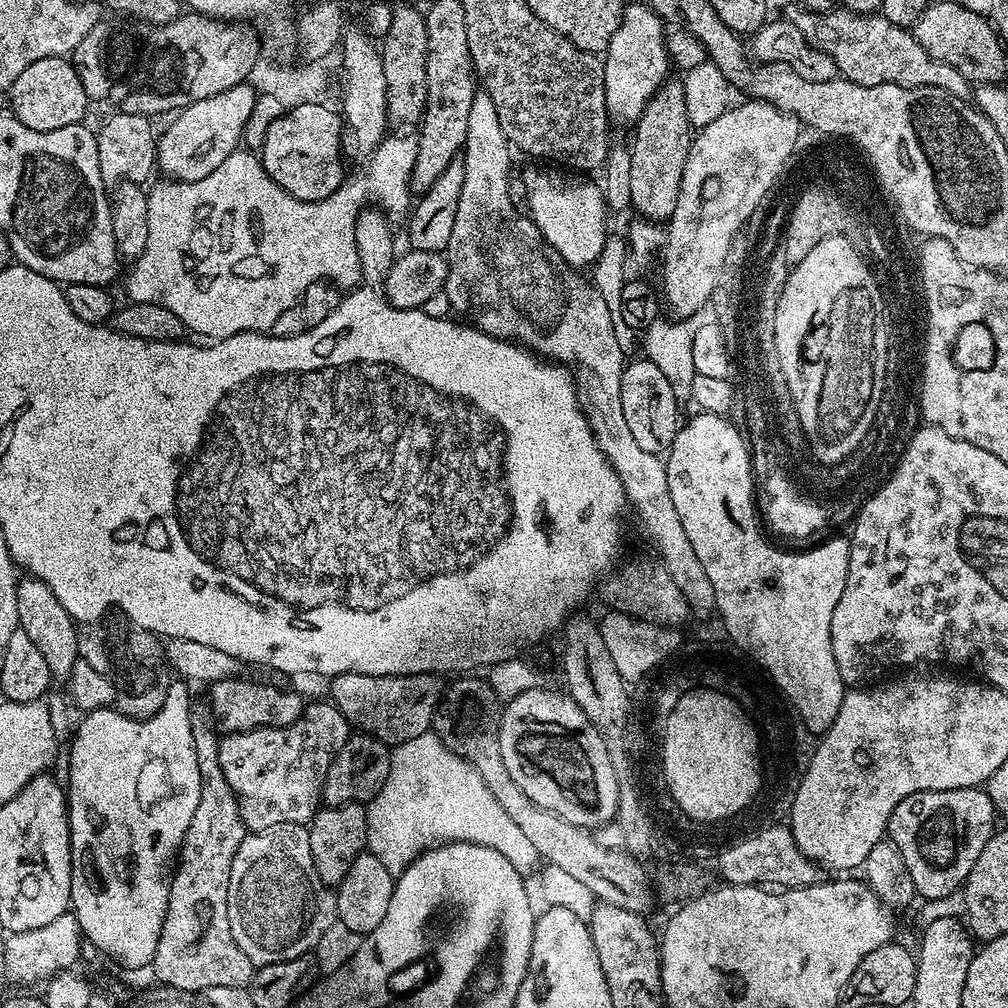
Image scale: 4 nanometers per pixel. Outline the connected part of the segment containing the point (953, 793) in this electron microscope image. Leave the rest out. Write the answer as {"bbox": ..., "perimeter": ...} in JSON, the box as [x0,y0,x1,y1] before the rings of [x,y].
{"bbox":[886,786,998,901],"perimeter":[[[980,786],[910,794],[894,806],[886,836],[906,858],[916,891],[925,901],[946,898],[963,889],[974,866],[981,863],[982,850],[997,831],[996,811],[998,805]]]}

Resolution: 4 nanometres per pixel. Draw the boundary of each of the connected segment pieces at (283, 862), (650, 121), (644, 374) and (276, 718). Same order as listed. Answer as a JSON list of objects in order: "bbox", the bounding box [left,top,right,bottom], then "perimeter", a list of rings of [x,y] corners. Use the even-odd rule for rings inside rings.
[{"bbox":[232,824,334,966],"perimeter":[[[276,824],[272,828],[249,831],[232,857],[235,859],[234,874],[240,874],[240,906],[244,896],[244,922],[240,914],[233,932],[244,948],[246,958],[259,966],[311,953],[326,926],[334,923],[334,892],[316,873],[307,827],[303,824]]]},{"bbox":[628,79,694,222],"perimeter":[[[665,79],[660,91],[642,110],[634,122],[636,133],[628,148],[630,156],[631,207],[640,212],[643,219],[667,222],[678,206],[678,190],[682,190],[682,170],[686,170],[686,158],[692,149],[694,129],[686,114],[683,79]]]},{"bbox":[622,358,678,454],"perimeter":[[[639,358],[633,364],[631,361],[622,374],[622,414],[626,414],[626,423],[634,433],[638,446],[657,454],[671,448],[678,431],[676,413],[678,407],[674,393],[662,371],[645,358]]]},{"bbox":[207,679,306,733],"perimeter":[[[244,679],[219,680],[207,689],[208,704],[212,707],[210,716],[221,733],[249,732],[254,728],[281,728],[293,724],[304,713],[306,700],[299,692],[287,687],[279,688],[276,684],[263,684],[260,680]]]}]

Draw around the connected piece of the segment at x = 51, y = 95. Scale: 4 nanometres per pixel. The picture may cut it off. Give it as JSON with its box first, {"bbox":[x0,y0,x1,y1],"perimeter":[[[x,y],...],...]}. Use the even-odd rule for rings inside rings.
{"bbox":[10,56,90,130],"perimeter":[[[62,56],[38,58],[38,62],[30,62],[18,78],[14,78],[10,89],[12,105],[10,111],[22,122],[22,126],[30,126],[30,130],[62,130],[62,126],[81,123],[88,112],[90,93],[71,59]]]}

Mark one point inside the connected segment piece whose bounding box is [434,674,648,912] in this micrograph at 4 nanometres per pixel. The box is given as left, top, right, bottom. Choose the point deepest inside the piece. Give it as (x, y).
(467, 721)

